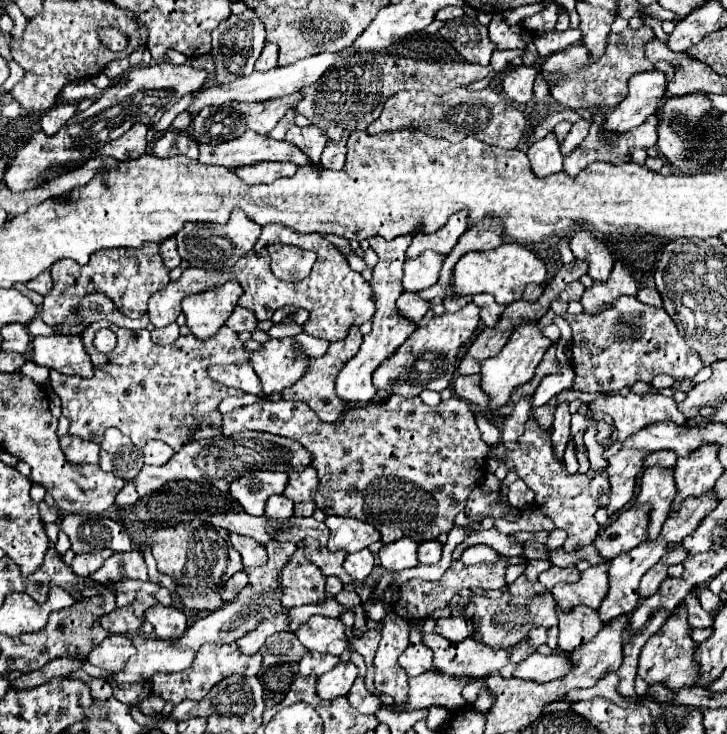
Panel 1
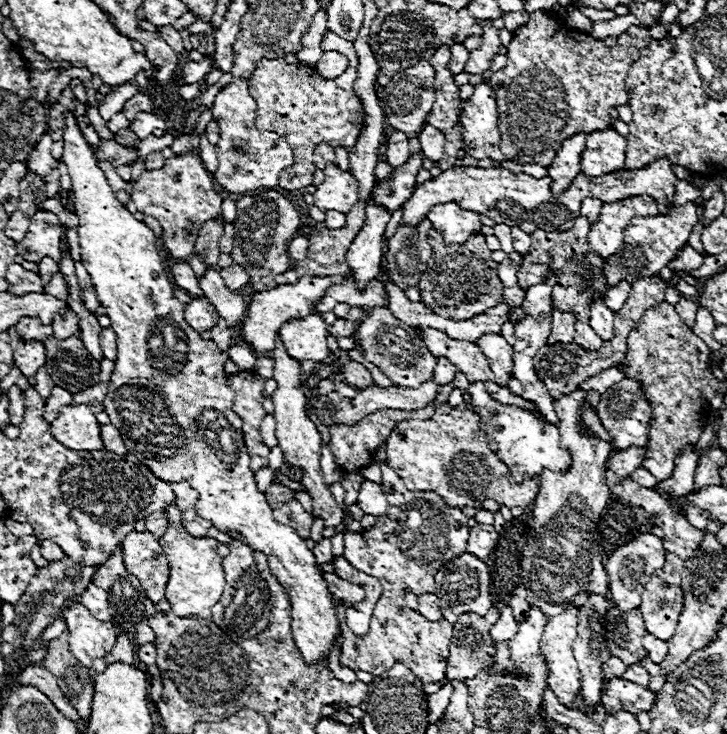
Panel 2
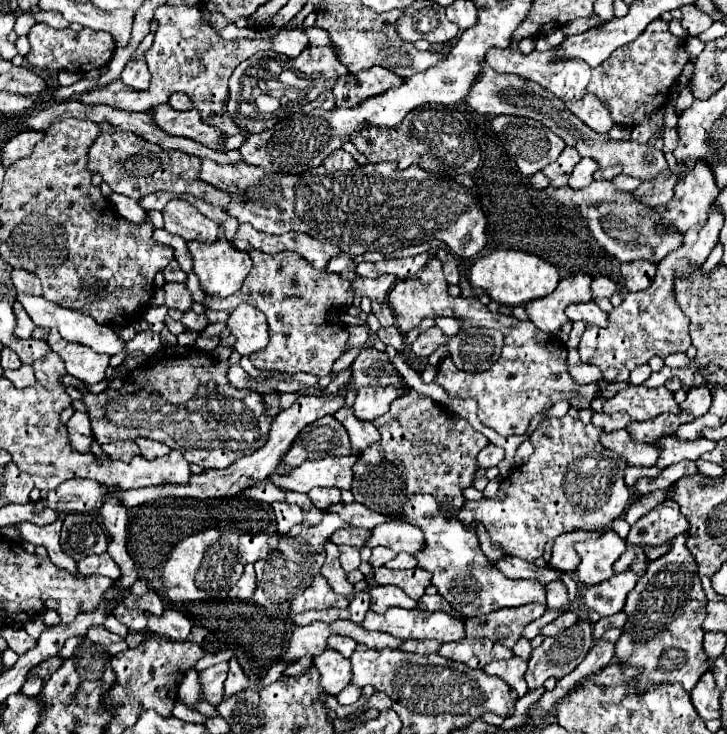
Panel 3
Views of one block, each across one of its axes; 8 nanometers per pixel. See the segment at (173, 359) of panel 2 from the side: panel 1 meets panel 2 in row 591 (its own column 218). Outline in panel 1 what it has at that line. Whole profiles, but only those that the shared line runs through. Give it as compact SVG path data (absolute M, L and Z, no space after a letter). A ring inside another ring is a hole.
M228 280L222 286L186 296L182 300L182 312L186 314L190 332L202 340L214 336L232 314L240 294L242 286L236 280Z

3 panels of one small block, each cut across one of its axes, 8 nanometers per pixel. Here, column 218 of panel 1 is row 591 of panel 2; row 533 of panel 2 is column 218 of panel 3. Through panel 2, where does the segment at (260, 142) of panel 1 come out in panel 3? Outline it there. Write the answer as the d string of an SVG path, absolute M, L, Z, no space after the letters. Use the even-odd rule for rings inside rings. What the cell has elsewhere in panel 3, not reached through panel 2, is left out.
M158 104L150 110L150 116L154 124L172 136L184 136L192 138L204 146L212 146L214 150L224 150L220 140L224 138L218 128L212 128L200 120L198 110L186 110L178 112L170 104Z

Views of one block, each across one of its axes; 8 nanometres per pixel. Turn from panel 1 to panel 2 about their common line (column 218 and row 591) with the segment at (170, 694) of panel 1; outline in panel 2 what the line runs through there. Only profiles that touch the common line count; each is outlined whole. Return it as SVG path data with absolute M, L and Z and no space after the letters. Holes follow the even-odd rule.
M668 552L664 568L654 572L644 586L640 612L644 616L646 630L660 640L668 640L674 634L682 612L682 570L684 560Z

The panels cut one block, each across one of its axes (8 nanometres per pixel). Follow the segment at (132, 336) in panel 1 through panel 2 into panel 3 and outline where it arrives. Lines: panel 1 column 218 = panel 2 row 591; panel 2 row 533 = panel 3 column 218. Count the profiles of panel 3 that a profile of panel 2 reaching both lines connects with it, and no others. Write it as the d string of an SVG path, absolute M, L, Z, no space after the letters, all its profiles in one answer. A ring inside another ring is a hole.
M179 345L167 347L158 354L146 356L144 362L132 370L132 374L126 374L120 390L108 388L106 392L96 396L84 390L84 402L88 406L94 438L100 444L114 440L136 440L140 436L152 438L164 442L170 448L178 448L184 454L184 458L188 458L188 462L198 464L202 468L224 468L236 462L236 458L260 450L264 442L268 442L268 432L274 418L268 418L262 394L238 390L228 382L226 360L230 352L230 348L222 346L216 348L216 354L206 354L198 348Z

